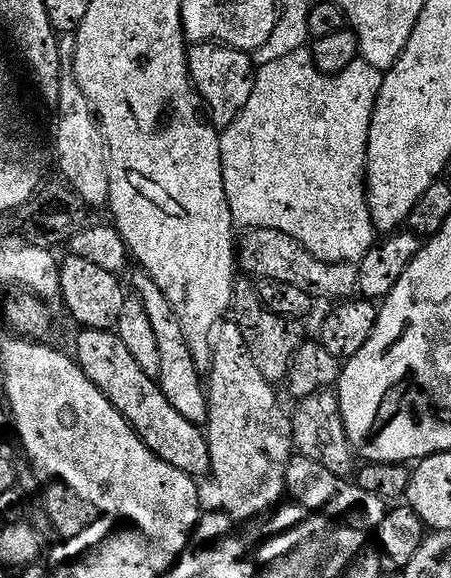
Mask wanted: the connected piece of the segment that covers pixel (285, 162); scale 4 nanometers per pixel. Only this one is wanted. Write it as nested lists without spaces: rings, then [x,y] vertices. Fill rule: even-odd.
[[[309,48],[294,49],[283,57],[274,57],[266,66],[259,68],[254,74],[252,95],[248,95],[248,103],[238,112],[238,118],[221,130],[222,142],[222,174],[224,175],[224,191],[228,199],[228,207],[234,216],[235,226],[243,230],[275,229],[292,239],[296,239],[316,259],[328,263],[348,263],[353,265],[364,259],[368,251],[376,243],[376,230],[370,218],[370,208],[366,202],[366,152],[368,151],[368,135],[372,115],[376,107],[376,99],[380,95],[383,70],[372,67],[367,61],[356,60],[344,71],[333,75],[321,73],[314,66],[314,55]]]

